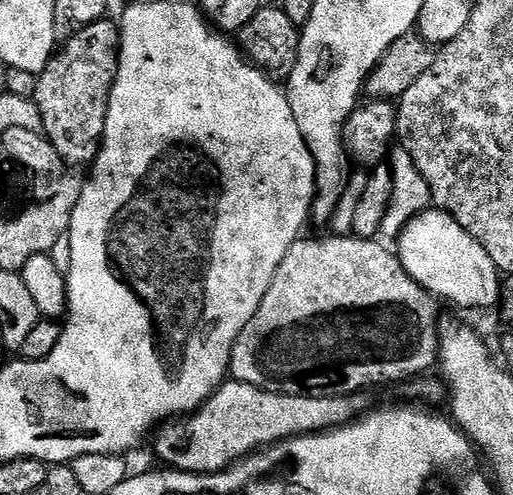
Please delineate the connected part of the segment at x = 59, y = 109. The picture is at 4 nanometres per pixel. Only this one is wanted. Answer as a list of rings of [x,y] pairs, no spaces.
[[[105,18],[94,22],[90,26],[86,26],[82,30],[78,30],[72,36],[67,37],[63,41],[62,47],[53,55],[51,62],[39,72],[36,77],[36,94],[35,102],[38,110],[42,114],[42,126],[44,127],[43,134],[47,137],[57,150],[58,154],[64,160],[65,165],[72,166],[72,164],[85,164],[91,165],[95,161],[96,155],[100,152],[100,142],[104,138],[104,131],[106,130],[106,114],[108,113],[108,103],[110,102],[110,94],[112,87],[116,81],[118,74],[118,62],[120,61],[120,26],[115,19]]]

